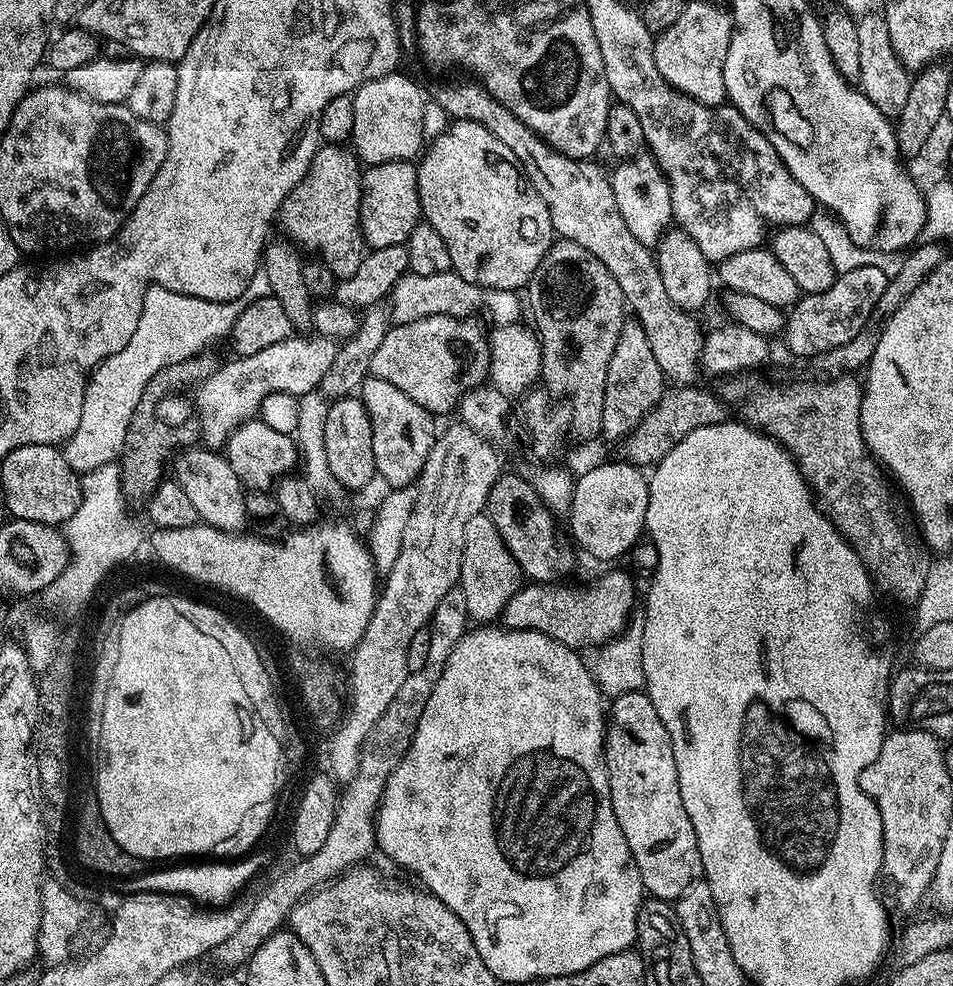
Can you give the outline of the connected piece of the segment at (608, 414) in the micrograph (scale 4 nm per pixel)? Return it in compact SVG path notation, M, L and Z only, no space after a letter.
M625 319L607 367L601 437L619 443L630 436L638 422L661 400L665 391L666 377L654 359L654 352L650 349L645 328L641 326L639 319Z

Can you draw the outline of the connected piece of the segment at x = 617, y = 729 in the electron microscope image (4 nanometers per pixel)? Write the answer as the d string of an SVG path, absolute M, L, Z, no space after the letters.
M647 691L631 692L615 697L610 704L610 719L606 724L604 734L604 761L608 767L608 781L610 782L610 798L614 806L614 814L618 818L618 826L622 826L622 834L626 834L626 846L630 846L630 854L640 871L640 877L644 883L644 891L649 897L657 900L675 902L681 894L695 880L701 879L704 867L698 850L698 838L694 834L694 826L690 822L690 814L686 814L686 806L682 806L682 790L678 786L678 766L674 762L674 750L670 742L670 734L666 726L662 726L662 718L658 718L658 710L654 710L654 702L650 702Z

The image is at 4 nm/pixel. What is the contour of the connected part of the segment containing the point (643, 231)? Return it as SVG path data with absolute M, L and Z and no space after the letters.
M651 154L630 156L617 164L620 165L616 169L611 169L610 179L614 202L618 202L618 214L622 214L622 220L626 222L626 226L630 226L630 234L634 234L638 242L655 246L673 223L668 179Z

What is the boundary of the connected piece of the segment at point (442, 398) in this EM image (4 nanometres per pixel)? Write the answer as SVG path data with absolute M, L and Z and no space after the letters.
M431 316L430 318L418 318L418 322L410 322L409 324L397 324L386 334L386 338L382 338L382 346L378 346L378 350L374 350L374 358L372 359L371 375L382 378L386 382L390 382L390 386L398 386L398 390L402 390L402 394L406 394L406 398L414 398L414 402L418 402L418 406L422 406L428 412L439 414L439 412L448 412L457 407L457 397L448 396L448 360L452 364L460 363L460 380L464 384L472 384L468 386L476 386L481 383L480 375L483 377L488 370L488 337L486 328L479 324L476 318L461 318L458 316Z

